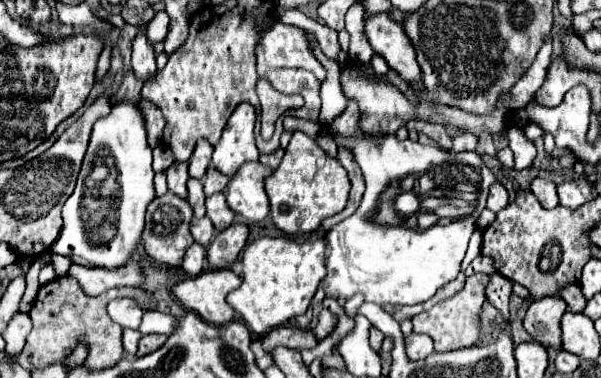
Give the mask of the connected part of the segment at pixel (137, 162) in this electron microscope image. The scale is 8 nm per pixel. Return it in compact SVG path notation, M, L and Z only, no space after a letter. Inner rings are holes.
M127 99L115 101L111 105L111 113L93 125L89 149L83 159L77 187L63 205L61 235L51 247L51 251L59 255L69 253L69 255L83 257L103 269L121 267L129 259L129 255L135 251L135 245L141 241L141 231L145 227L145 209L149 201L155 197L153 177L155 177L155 171L151 167L151 147L147 143L143 113L139 111L135 103ZM93 171L113 171L113 175L117 175L117 185L121 187L121 195L119 195L119 205L117 205L115 235L109 235L109 231L101 231L99 227L93 225L93 233L97 241L87 241L91 227L85 219L81 219L81 195L85 195L85 183L89 183L89 175L93 175ZM99 241L105 241L105 243L99 243Z

